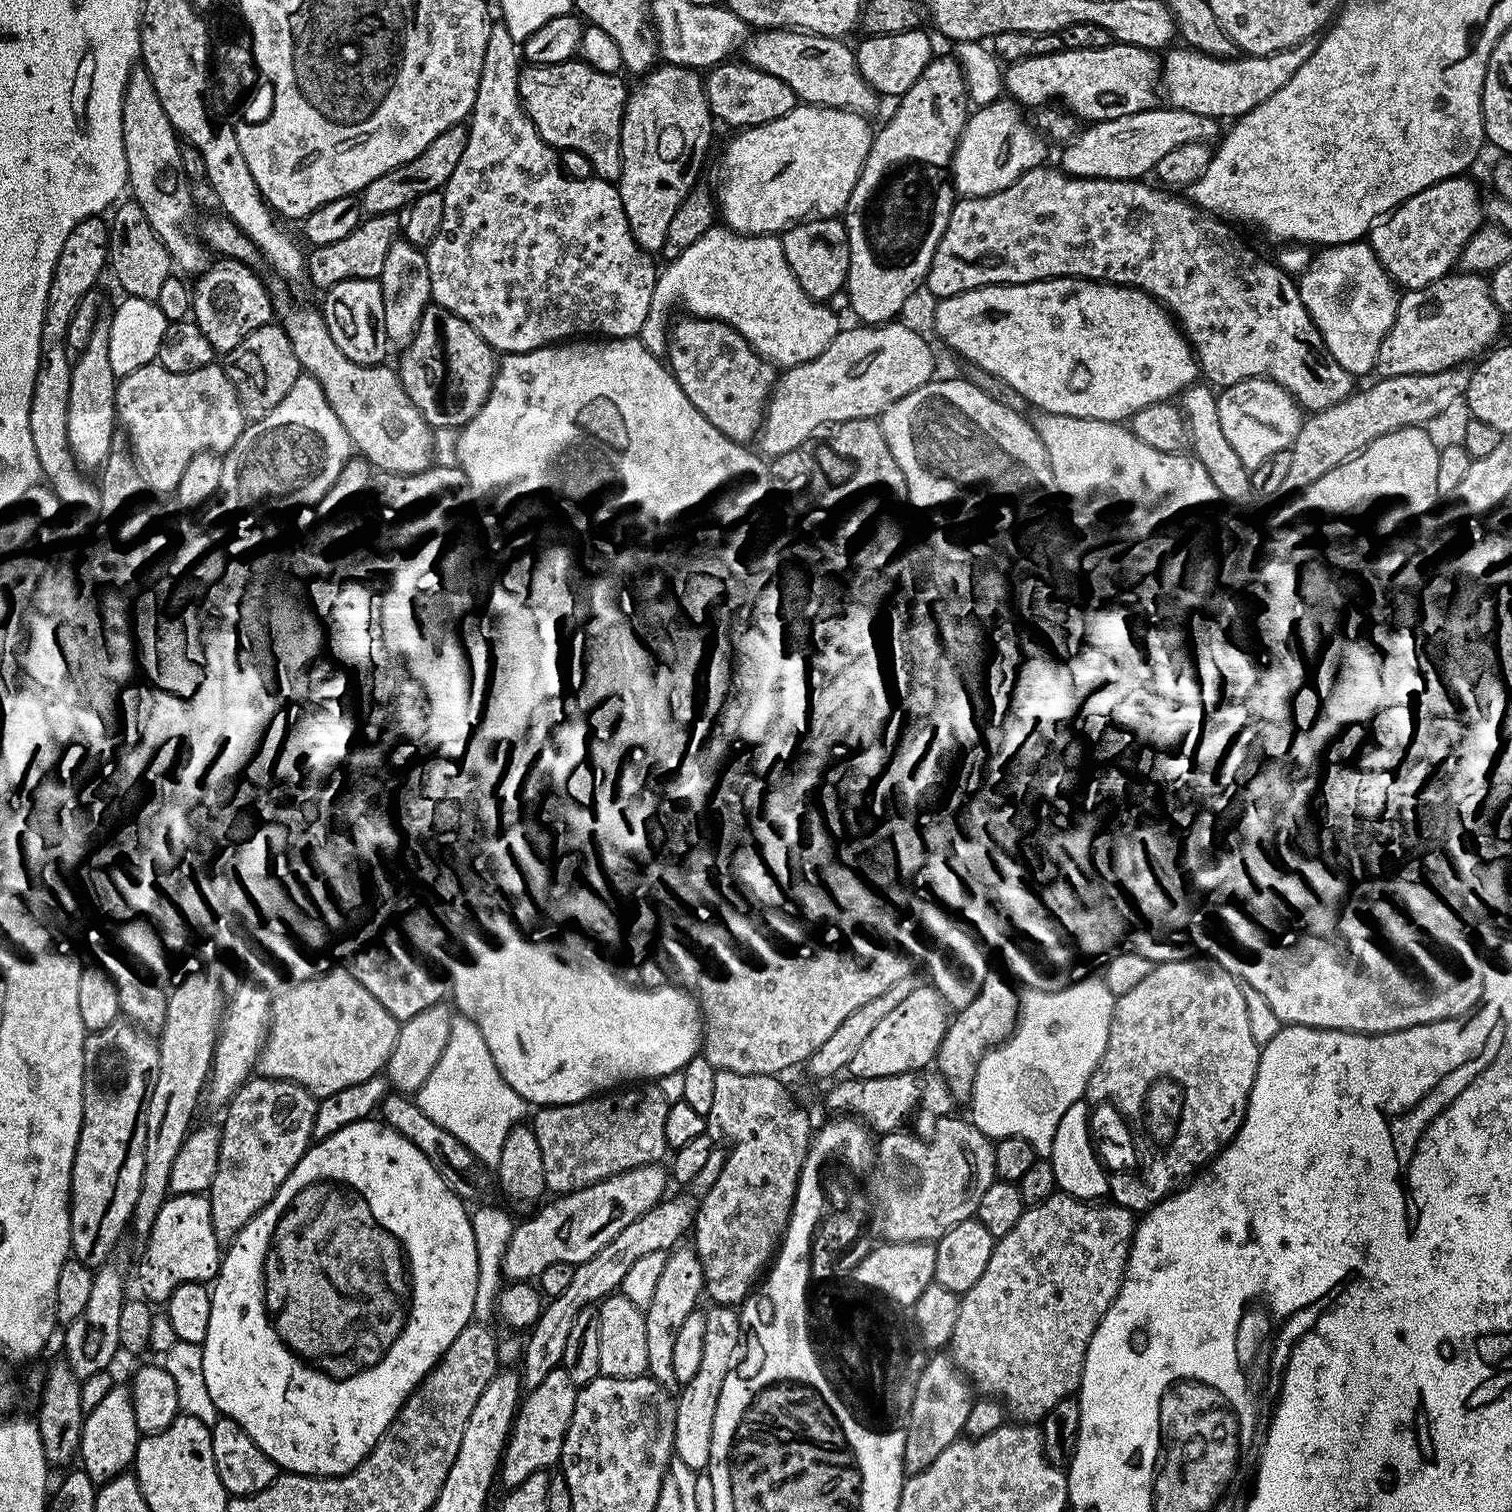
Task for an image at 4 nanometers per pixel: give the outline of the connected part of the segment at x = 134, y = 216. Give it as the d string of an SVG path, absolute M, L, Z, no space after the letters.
M128 198L117 203L111 209L108 225L108 264L110 274L120 283L125 297L133 296L143 300L155 301L166 278L173 275L172 256L164 243L154 234L154 226L150 226L150 218L142 211L135 200Z

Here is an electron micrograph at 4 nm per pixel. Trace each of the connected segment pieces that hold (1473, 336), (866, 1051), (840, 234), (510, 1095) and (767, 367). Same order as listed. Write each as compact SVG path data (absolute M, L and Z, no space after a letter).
M1474 272L1449 274L1430 282L1430 286L1405 291L1400 296L1396 307L1394 322L1390 326L1386 338L1382 338L1375 371L1381 377L1434 374L1438 370L1450 370L1467 365L1471 356L1479 357L1481 353L1491 349L1497 343L1496 335L1500 332L1500 320L1502 320L1502 314L1498 310L1498 306L1494 306L1494 298L1488 289L1488 280L1483 275Z
M931 986L913 987L907 998L902 998L898 1006L894 1006L891 1014L886 1014L874 1030L858 1046L854 1058L850 1058L846 1072L849 1077L858 1079L884 1078L887 1075L901 1075L904 1072L919 1073L927 1069L935 1061L938 1046L950 1023L949 1013L942 1003L940 995Z
M809 218L793 224L783 233L782 250L786 254L786 262L790 262L790 270L794 270L794 278L798 278L798 286L806 290L811 300L828 302L831 296L839 292L841 295L848 283L850 266L850 242L843 219Z
M453 1015L449 1040L434 1070L422 1085L414 1099L421 1110L442 1130L454 1134L470 1151L483 1154L498 1154L506 1134L525 1119L525 1100L502 1078L484 1035L474 1022L464 1016Z
M688 316L671 325L666 364L678 386L694 406L726 438L747 445L757 439L764 424L769 396L778 379L777 369L756 351L730 325L720 320Z

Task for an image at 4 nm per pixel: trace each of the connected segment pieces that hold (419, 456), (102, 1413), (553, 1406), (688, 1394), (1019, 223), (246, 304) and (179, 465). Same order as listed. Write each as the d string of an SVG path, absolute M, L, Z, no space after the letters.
M288 304L280 308L279 319L286 338L290 338L290 346L294 346L294 355L297 356L301 369L307 375L313 376L322 386L322 394L326 394L326 402L330 402L330 410L338 414L338 422L346 426L346 434L352 440L352 447L359 455L363 456L377 473L389 472L390 474L418 474L426 470L433 463L432 459L432 433L422 414L410 402L406 390L400 381L400 373L395 367L388 368L387 363L359 364L350 362L342 350L338 350L334 338L330 338L330 330L326 326L323 315L312 308L305 312L292 312Z
M114 1386L110 1394L106 1394L106 1398L102 1398L102 1402L98 1402L98 1406L94 1406L94 1410L84 1417L78 1453L79 1467L98 1486L113 1480L133 1467L141 1435L138 1422L134 1422L131 1391L127 1387Z
M561 1366L550 1370L544 1381L521 1399L498 1471L499 1483L504 1483L505 1489L518 1486L518 1482L526 1482L530 1474L551 1469L559 1461L562 1442L574 1414L577 1391L574 1382L570 1382L570 1374L566 1374Z
M712 1306L709 1309L704 1312L702 1362L698 1362L698 1374L694 1374L694 1378L686 1382L675 1397L672 1451L675 1459L686 1462L686 1466L697 1474L703 1473L710 1462L710 1438L714 1434L714 1410L718 1410L718 1394L722 1394L722 1382L726 1382L726 1374L732 1369L734 1357L742 1344L737 1309L732 1306Z
M1041 166L1030 170L1022 178L1017 180L1010 185L1006 190L1001 192L995 192L993 196L970 196L967 198L957 199L954 203L953 209L951 210L951 216L947 220L946 230L944 231L943 238L939 240L939 244L936 247L934 258L931 260L930 270L928 271L927 278L925 280L925 289L928 288L929 292L936 296L935 299L941 300L946 297L961 296L963 293L968 293L972 289L984 288L986 285L994 284L1029 284L1030 282L1038 282L1039 280L1057 280L1065 276L1071 280L1098 280L1101 284L1120 284L1123 288L1137 288L1146 293L1147 296L1153 296L1155 300L1164 305L1169 312L1172 313L1177 324L1180 325L1181 329L1188 330L1188 327L1192 324L1192 316L1196 320L1200 320L1200 348L1195 349L1196 353L1196 363L1198 365L1199 371L1202 373L1203 379L1207 381L1209 385L1215 386L1217 389L1223 390L1234 386L1238 382L1242 382L1246 378L1254 378L1255 376L1261 376L1267 380L1273 380L1278 382L1278 386L1282 386L1287 390L1291 396L1294 397L1296 403L1300 405L1301 409L1307 410L1309 413L1314 413L1322 410L1326 410L1327 407L1334 406L1335 403L1342 402L1347 396L1351 395L1354 391L1354 377L1351 372L1342 370L1342 366L1338 366L1338 362L1334 362L1334 354L1330 354L1330 350L1326 346L1326 342L1322 338L1322 334L1318 330L1318 326L1314 326L1314 322L1310 318L1310 314L1306 310L1306 306L1302 302L1300 297L1300 290L1297 281L1293 279L1289 273L1285 272L1283 268L1280 267L1279 263L1267 260L1264 256L1259 256L1254 249L1248 244L1243 244L1240 241L1240 236L1235 232L1233 225L1231 223L1225 222L1218 216L1213 216L1212 213L1204 211L1203 208L1199 208L1196 204L1193 204L1191 199L1182 197L1180 194L1173 194L1171 191L1165 190L1163 187L1155 186L1156 188L1151 188L1150 185L1144 184L1143 179L1138 180L1095 180L1094 178L1078 178L1077 176L1070 176L1067 172L1061 170L1059 167L1053 166L1053 168L1048 168L1049 166Z
M227 258L213 263L195 277L191 285L192 311L191 319L206 334L210 346L217 354L223 354L234 350L246 334L250 334L259 324L265 323L264 308L260 305L260 280L255 276L255 271L250 270L249 265L240 260Z
M158 362L119 377L116 385L116 419L124 435L128 437L128 447L132 449L132 456L149 493L175 493L178 478L182 478L182 470L186 470L186 465L190 458L194 458L194 454L229 452L246 426L238 394L234 394L234 386L230 386L230 378L226 378L223 367L213 366L190 370L190 374L174 374Z

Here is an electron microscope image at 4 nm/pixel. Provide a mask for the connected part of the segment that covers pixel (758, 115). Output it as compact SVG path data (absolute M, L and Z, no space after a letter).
M747 62L717 64L707 73L704 92L708 95L708 105L713 117L724 124L733 124L733 129L743 130L757 124L769 124L794 110L797 106L796 95L782 78L766 74Z

